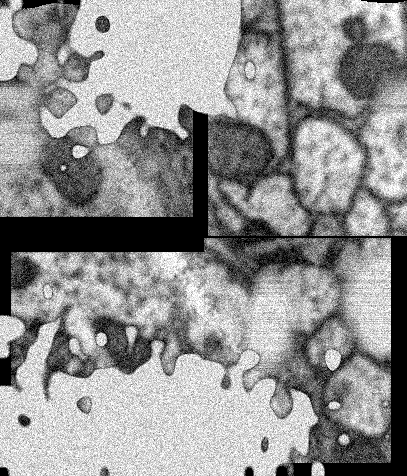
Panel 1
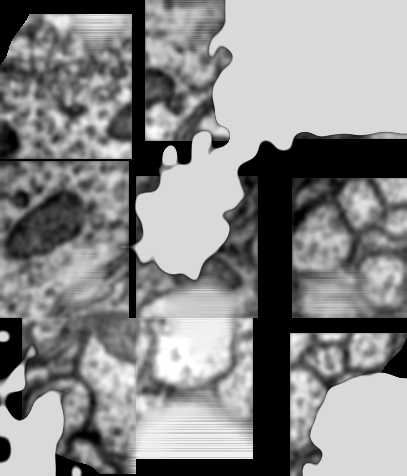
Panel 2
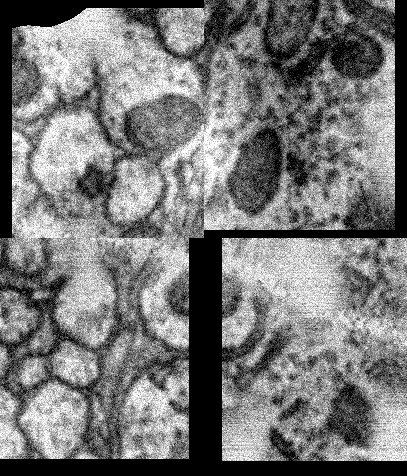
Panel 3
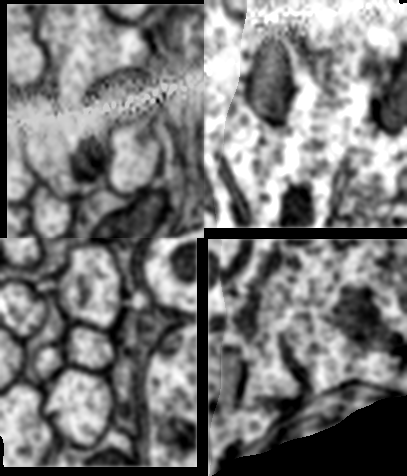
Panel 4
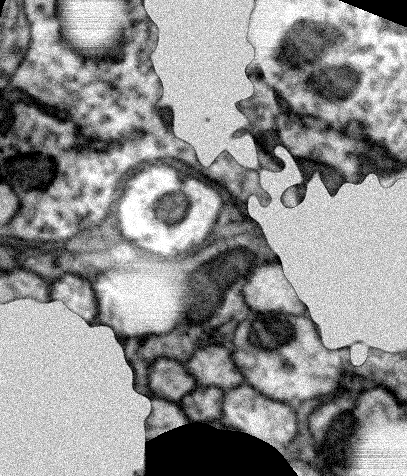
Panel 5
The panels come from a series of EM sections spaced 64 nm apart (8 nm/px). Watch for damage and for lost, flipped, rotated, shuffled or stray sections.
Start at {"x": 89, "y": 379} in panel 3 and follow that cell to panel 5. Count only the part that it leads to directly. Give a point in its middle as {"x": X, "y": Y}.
{"x": 73, "y": 301}

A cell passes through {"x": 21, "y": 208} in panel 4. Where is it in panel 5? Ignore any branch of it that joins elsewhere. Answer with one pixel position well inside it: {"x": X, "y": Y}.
{"x": 203, "y": 403}

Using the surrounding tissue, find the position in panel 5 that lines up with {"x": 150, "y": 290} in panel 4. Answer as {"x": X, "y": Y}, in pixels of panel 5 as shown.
{"x": 135, "y": 244}

